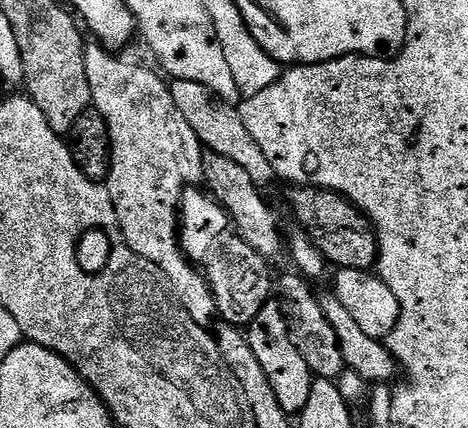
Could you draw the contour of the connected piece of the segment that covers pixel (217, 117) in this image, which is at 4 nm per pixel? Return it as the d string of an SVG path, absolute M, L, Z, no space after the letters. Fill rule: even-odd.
M173 79L170 87L174 106L182 110L182 118L190 122L190 130L194 130L194 134L208 152L216 152L222 158L228 158L230 162L242 166L242 170L250 174L250 178L257 186L265 186L264 184L274 180L270 162L266 162L266 154L262 154L262 149L258 147L258 142L254 142L250 130L242 126L240 113L233 105L220 99L206 86L199 85L197 82Z

